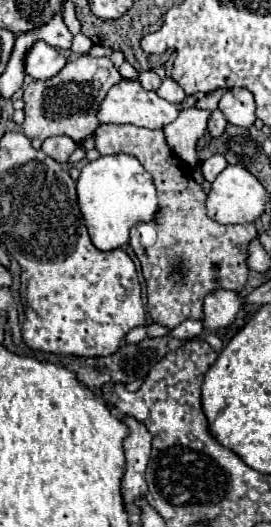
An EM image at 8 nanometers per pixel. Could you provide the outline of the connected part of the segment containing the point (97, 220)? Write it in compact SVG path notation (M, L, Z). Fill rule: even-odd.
M129 154L101 156L87 162L77 178L77 198L91 242L99 250L115 250L129 244L129 230L139 222L151 222L157 212L157 194L151 174Z

